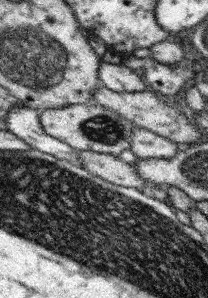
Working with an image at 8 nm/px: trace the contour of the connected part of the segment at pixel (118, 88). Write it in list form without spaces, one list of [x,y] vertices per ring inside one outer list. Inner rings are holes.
[[[101,60],[100,81],[104,88],[109,88],[111,91],[133,93],[145,90],[139,75],[135,75],[132,69],[121,63],[113,65]]]

